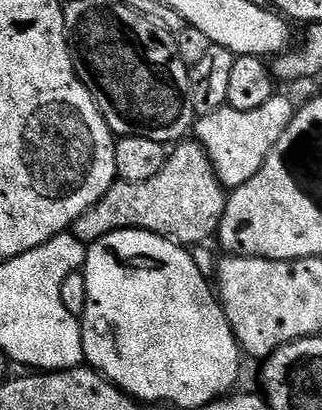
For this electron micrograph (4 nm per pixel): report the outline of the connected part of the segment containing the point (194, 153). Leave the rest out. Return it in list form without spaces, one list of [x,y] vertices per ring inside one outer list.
[[[183,141],[168,154],[165,165],[149,181],[124,183],[117,181],[81,217],[77,217],[73,233],[88,245],[114,231],[141,229],[152,231],[175,243],[203,245],[219,230],[228,192],[215,175],[209,157],[197,141]]]

